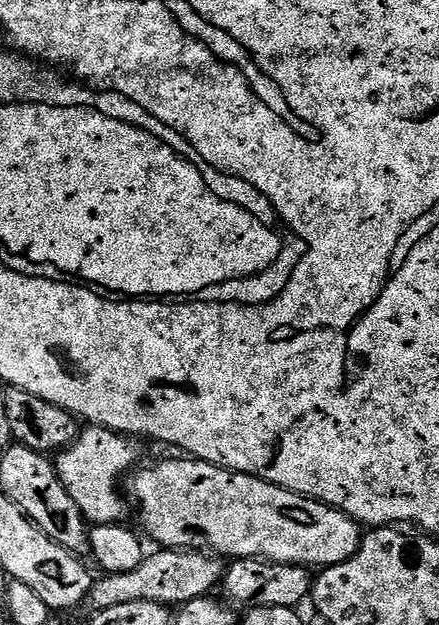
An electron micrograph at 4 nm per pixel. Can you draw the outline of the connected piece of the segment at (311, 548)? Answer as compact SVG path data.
M180 459L184 461L160 461L157 465L148 465L137 468L135 472L127 478L126 493L131 504L140 512L140 521L144 524L143 532L153 537L157 546L166 549L198 549L207 551L221 559L259 559L270 561L274 565L303 565L305 567L327 567L337 565L346 559L350 559L360 549L362 540L362 526L359 521L355 521L350 515L338 511L329 505L323 505L321 501L316 501L312 497L304 497L300 493L295 493L289 489L283 489L281 485L275 485L269 481L262 480L261 477L251 477L245 473L236 473L233 469L223 469L217 465L211 465L205 461L195 459Z

